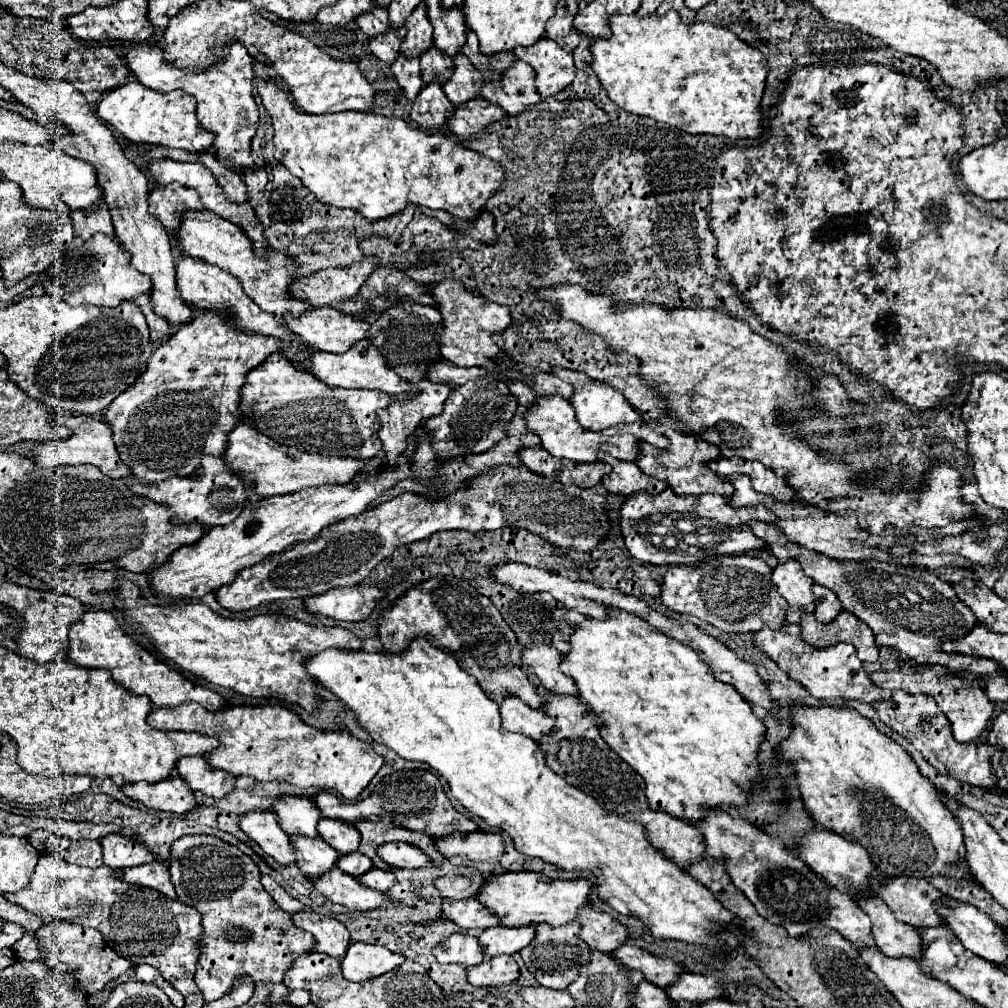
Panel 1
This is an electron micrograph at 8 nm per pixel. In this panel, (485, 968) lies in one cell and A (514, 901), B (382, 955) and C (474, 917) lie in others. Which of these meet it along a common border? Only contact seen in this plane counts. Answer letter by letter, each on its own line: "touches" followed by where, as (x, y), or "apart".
A: apart
B: apart
C: apart

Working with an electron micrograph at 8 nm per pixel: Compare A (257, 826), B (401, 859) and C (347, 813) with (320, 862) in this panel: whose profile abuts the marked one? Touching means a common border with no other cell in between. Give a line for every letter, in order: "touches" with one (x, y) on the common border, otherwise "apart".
A: touches (294, 849)
B: apart
C: apart

